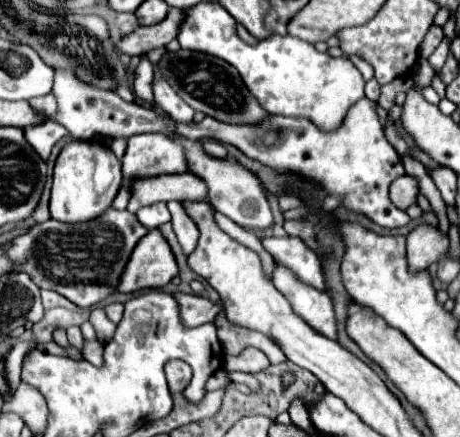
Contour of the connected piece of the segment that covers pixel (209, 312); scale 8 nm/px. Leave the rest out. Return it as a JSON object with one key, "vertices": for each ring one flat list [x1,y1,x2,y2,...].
{"vertices":[[173,293,173,297,179,303,179,315,181,323,185,327,199,327,203,323,209,323,215,319,215,315,221,311,219,305,211,303,209,299,201,295,187,295,187,293]]}

